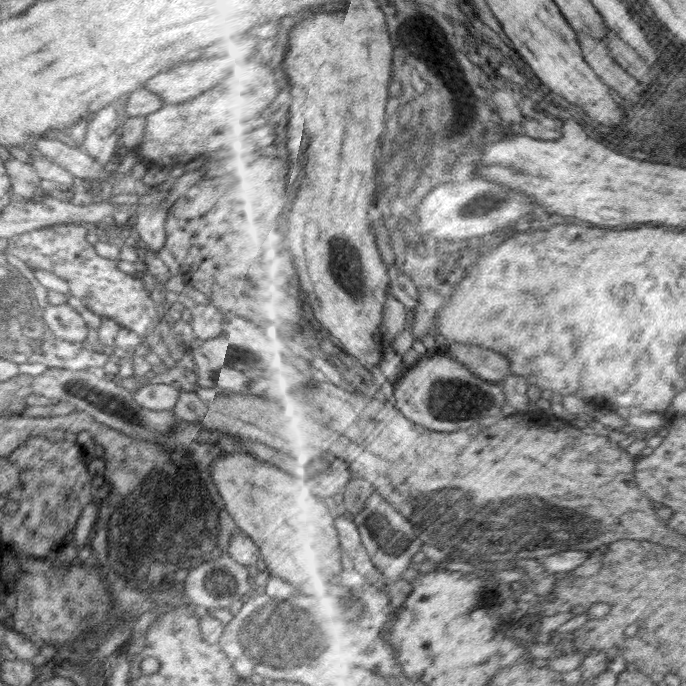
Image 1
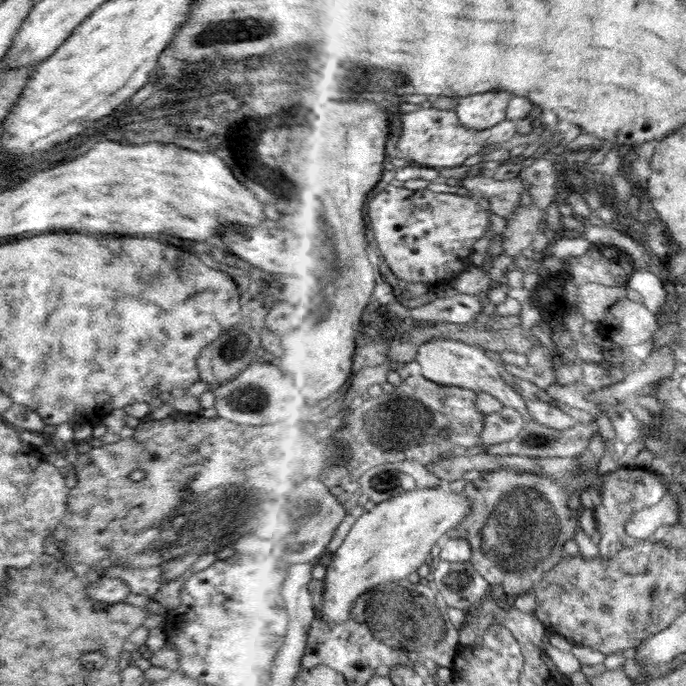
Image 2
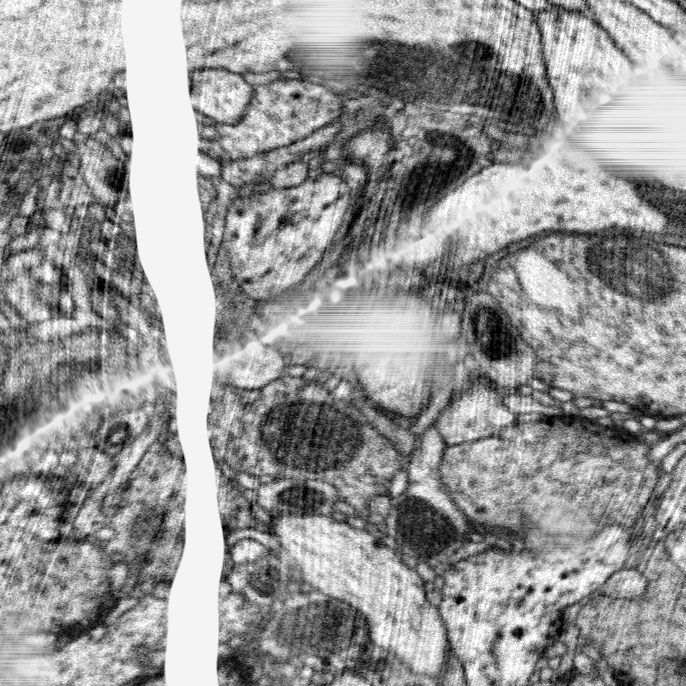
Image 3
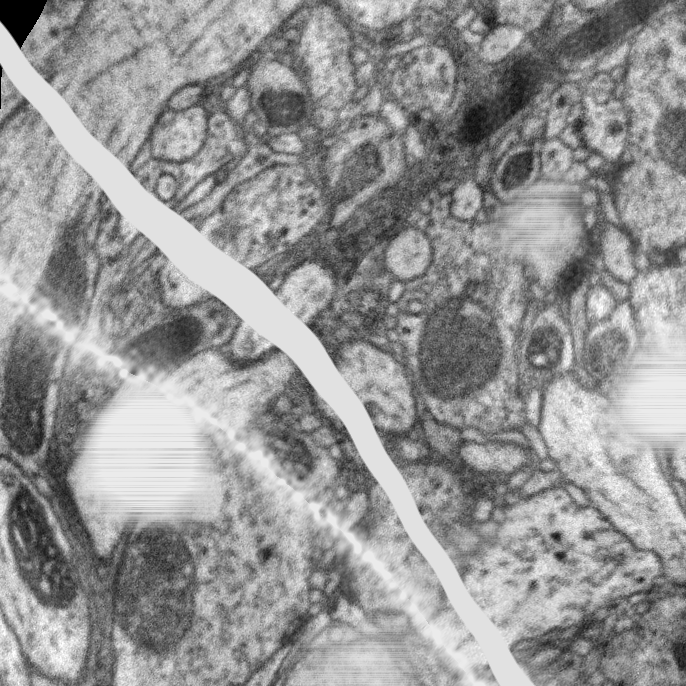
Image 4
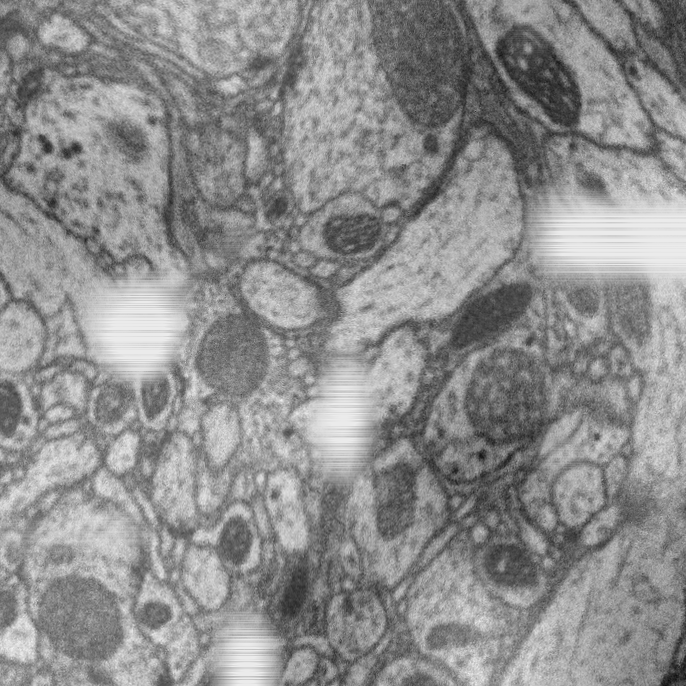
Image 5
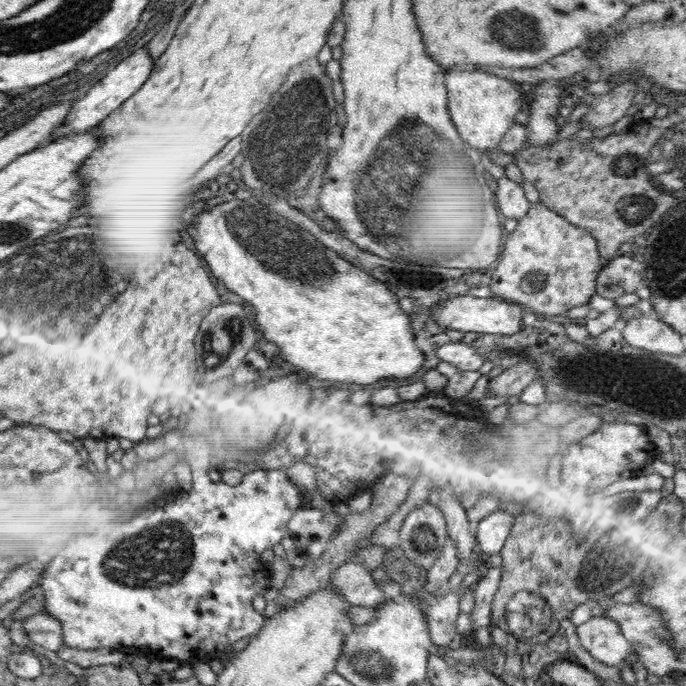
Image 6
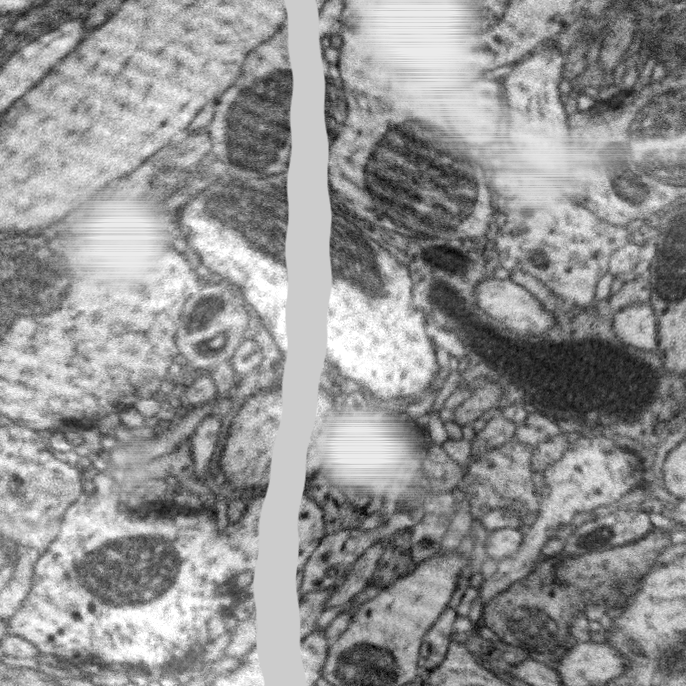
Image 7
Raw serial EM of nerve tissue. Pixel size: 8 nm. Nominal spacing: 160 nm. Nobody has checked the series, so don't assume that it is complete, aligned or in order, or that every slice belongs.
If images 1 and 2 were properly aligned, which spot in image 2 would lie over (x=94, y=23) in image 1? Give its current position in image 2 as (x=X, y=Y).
(x=555, y=9)

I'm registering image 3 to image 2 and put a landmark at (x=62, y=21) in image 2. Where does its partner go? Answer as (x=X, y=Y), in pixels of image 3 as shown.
(x=607, y=20)

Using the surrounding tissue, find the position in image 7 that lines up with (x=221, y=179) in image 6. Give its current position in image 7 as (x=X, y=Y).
(x=189, y=153)

